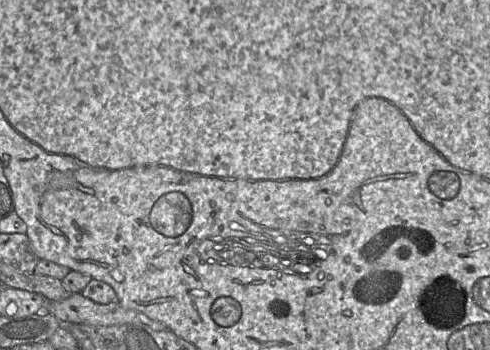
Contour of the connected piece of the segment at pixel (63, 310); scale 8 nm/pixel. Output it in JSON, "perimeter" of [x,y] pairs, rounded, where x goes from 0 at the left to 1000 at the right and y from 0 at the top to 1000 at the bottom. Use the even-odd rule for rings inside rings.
{"perimeter":[[[165,837],[102,863],[96,889],[104,891],[124,926],[171,926],[184,931],[229,931],[261,923],[290,923],[316,946],[339,943],[339,929],[308,914],[294,897],[251,877],[239,857],[204,869]]]}

